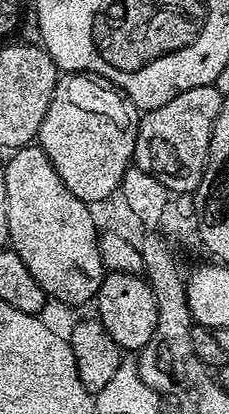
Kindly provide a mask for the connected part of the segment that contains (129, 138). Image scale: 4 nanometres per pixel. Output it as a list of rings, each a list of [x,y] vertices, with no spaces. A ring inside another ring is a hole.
[[[82,72],[64,73],[55,86],[37,142],[57,168],[65,188],[81,201],[96,204],[111,193],[112,197],[132,165],[137,122],[131,119],[130,109],[128,99],[116,87]]]

